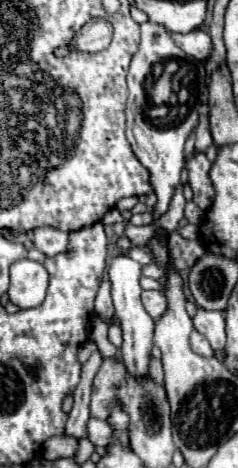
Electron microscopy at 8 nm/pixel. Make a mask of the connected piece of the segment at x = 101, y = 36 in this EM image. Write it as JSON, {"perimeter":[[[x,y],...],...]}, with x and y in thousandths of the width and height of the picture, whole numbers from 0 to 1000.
{"perimeter":[[[445,41],[370,45],[311,79],[311,100],[336,109],[429,109],[462,96],[471,53]]]}

